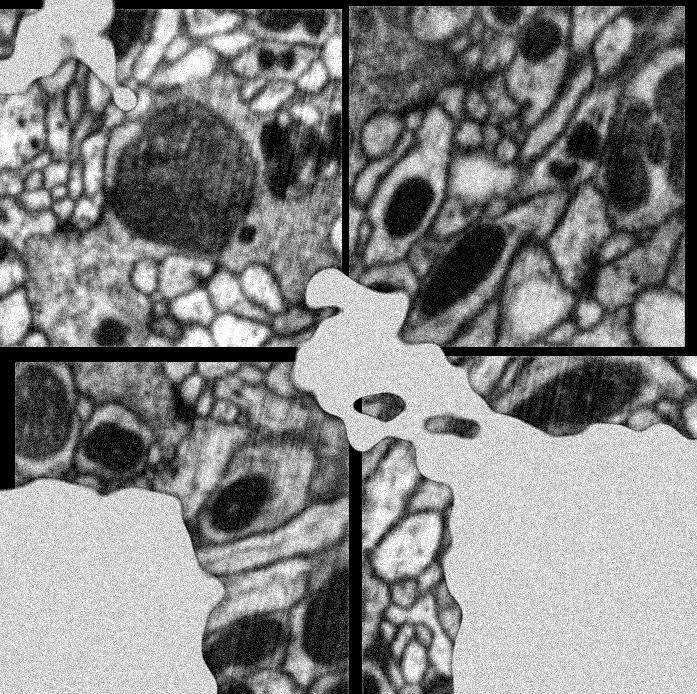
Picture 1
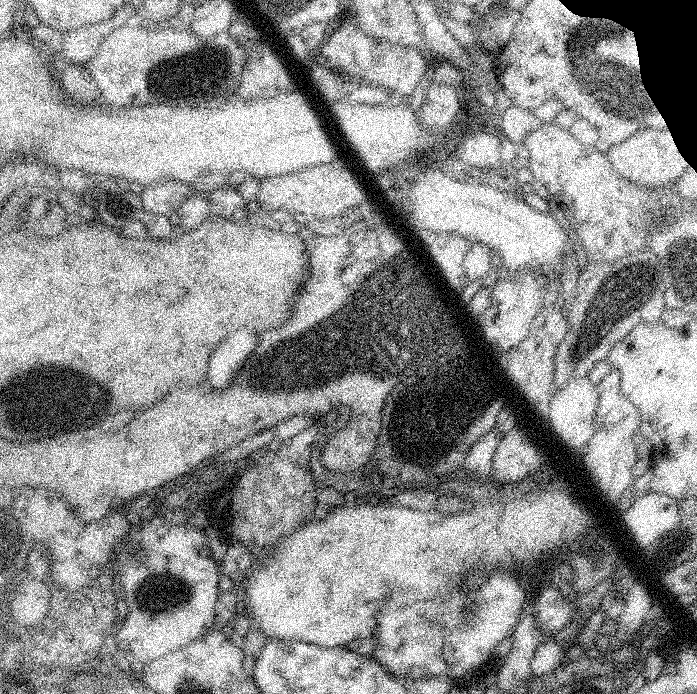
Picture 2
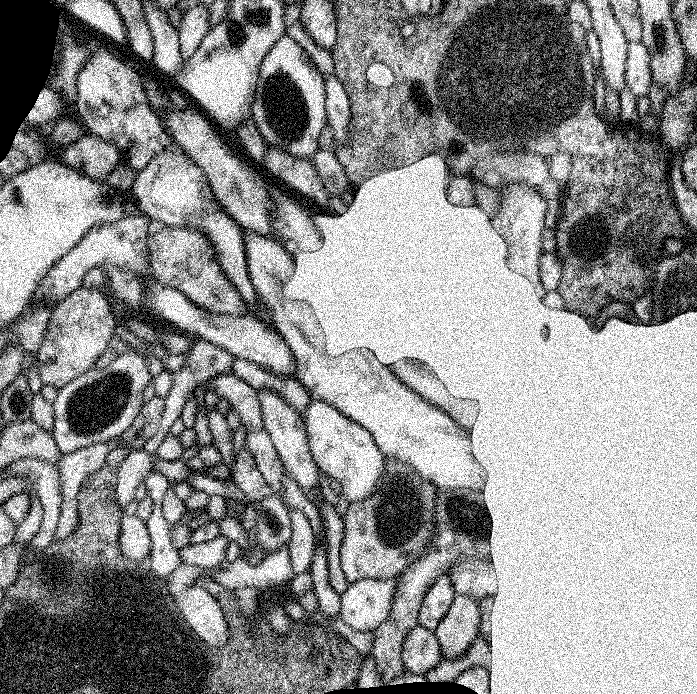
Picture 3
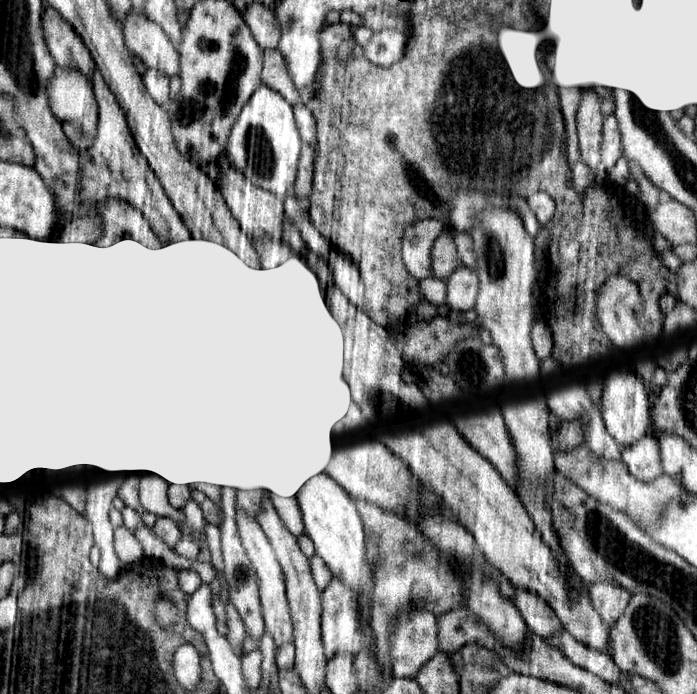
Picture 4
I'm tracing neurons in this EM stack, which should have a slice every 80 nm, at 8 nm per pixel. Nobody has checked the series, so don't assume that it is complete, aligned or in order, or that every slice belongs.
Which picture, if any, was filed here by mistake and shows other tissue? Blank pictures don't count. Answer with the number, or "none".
2

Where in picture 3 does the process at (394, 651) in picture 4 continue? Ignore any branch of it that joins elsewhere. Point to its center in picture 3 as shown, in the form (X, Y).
(438, 601)

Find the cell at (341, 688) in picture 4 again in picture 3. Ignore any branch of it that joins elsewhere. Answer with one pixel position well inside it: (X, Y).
(365, 606)

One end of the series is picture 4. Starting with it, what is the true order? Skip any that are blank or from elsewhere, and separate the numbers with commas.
4, 3, 1

